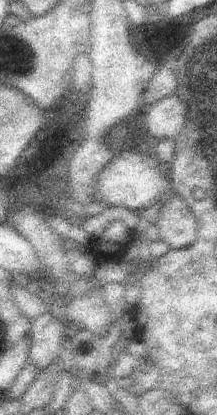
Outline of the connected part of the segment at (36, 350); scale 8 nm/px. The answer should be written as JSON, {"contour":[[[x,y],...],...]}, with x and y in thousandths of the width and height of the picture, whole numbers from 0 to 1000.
{"contour":[[[194,749],[194,759],[138,766],[134,875],[166,894],[221,889],[240,870],[267,865],[295,824],[295,786],[244,754]]]}

